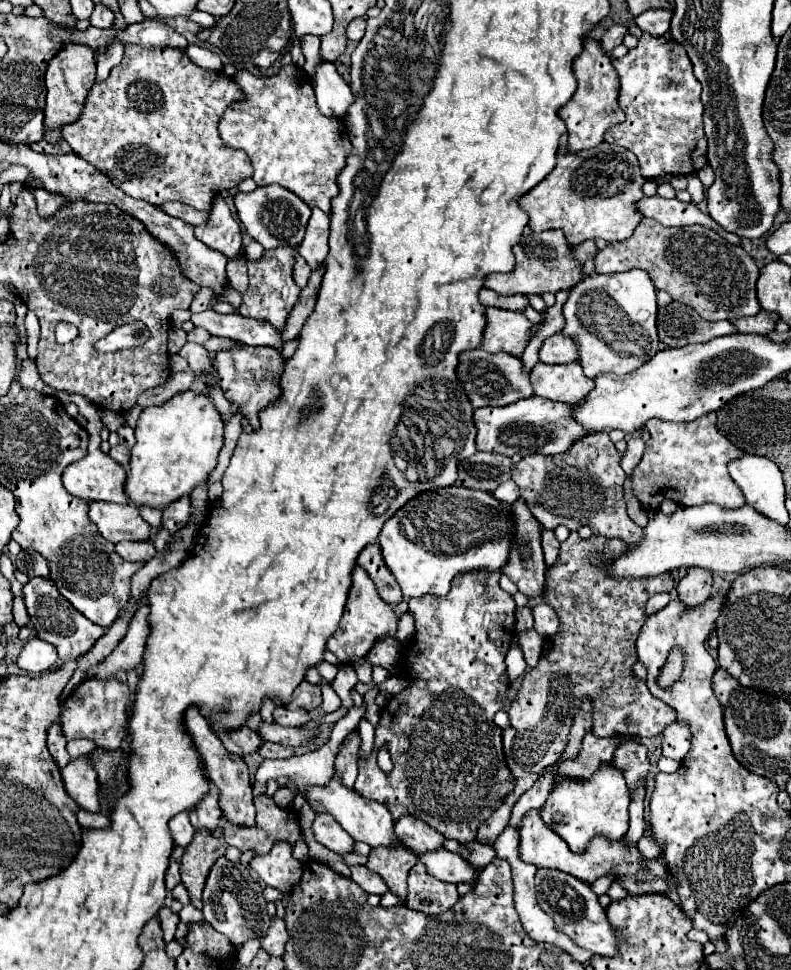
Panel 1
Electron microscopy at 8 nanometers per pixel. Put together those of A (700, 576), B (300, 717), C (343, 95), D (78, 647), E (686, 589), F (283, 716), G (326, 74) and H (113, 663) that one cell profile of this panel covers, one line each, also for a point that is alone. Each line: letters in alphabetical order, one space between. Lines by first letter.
A E
B F
C G
D
H

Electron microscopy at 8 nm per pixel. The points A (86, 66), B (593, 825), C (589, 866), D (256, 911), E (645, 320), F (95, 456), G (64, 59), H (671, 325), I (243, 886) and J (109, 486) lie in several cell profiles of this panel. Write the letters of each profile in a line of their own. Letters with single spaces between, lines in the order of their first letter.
A G
B
C
D I
E
F J
H

